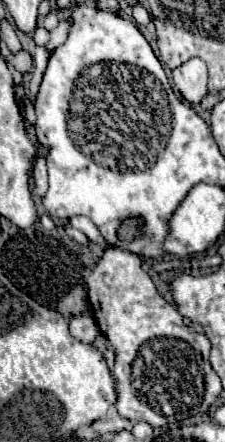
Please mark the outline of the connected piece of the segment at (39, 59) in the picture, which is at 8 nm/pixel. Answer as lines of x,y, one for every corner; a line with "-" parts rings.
36,46
35,54
33,55
33,64
35,69
32,75
32,79
30,81
30,94
28,96
28,98
33,101
34,105
42,80
42,75
48,63
49,57
50,53
48,53
45,48

